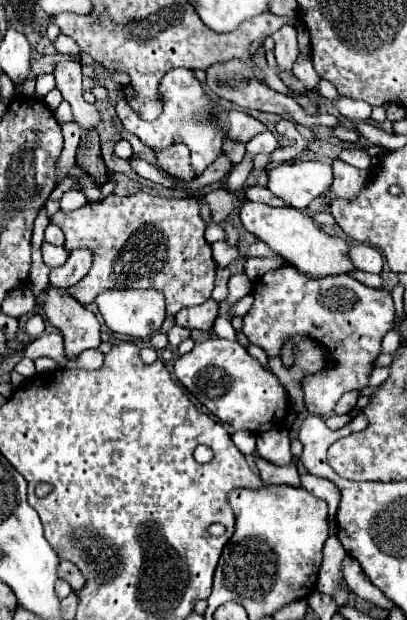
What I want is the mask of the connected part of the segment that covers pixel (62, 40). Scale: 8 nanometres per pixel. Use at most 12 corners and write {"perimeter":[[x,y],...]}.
{"perimeter":[[59,34],[55,48],[61,54],[83,56],[83,50],[69,40]]}

